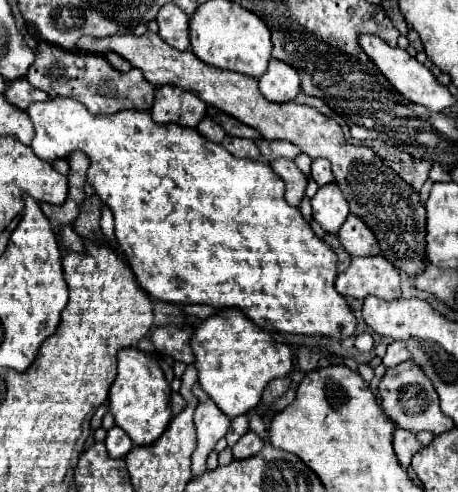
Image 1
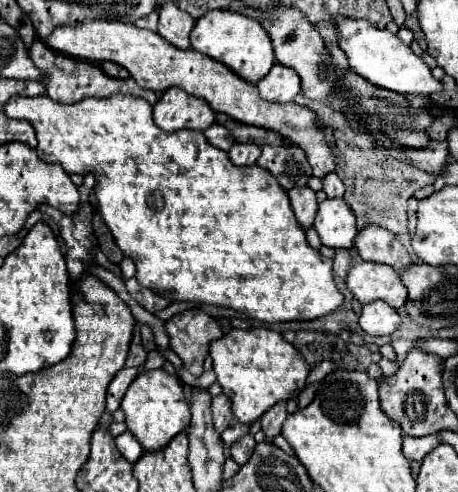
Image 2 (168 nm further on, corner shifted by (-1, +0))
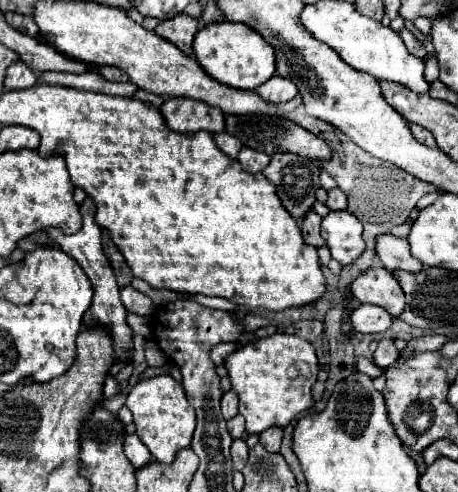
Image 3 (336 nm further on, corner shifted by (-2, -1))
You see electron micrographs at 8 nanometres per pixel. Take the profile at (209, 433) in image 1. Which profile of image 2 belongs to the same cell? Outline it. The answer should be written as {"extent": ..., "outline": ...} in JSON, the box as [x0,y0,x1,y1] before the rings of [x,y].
{"extent":[210,394,232,434],"outline":[[[222,394],[220,396],[214,396],[212,402],[210,402],[210,410],[212,410],[212,422],[214,422],[214,430],[218,434],[222,434],[222,430],[226,430],[226,426],[230,426],[232,422],[232,414],[230,414],[230,402],[228,398],[224,398]]]}

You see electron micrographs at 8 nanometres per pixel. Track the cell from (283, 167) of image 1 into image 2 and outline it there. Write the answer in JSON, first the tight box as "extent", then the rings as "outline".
{"extent":[288,186,318,228],"outline":[[[308,186],[294,188],[294,190],[288,190],[288,196],[290,196],[290,204],[294,208],[294,214],[298,218],[298,224],[302,228],[308,228],[314,222],[314,216],[316,216],[316,210],[318,210],[314,190],[308,188]]]}

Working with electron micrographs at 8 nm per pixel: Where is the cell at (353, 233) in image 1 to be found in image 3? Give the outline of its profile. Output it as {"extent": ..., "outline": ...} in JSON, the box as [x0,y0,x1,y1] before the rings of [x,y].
{"extent":[377,235,423,271],"outline":[[[379,235],[377,237],[377,257],[381,259],[381,265],[389,271],[403,269],[403,271],[423,271],[423,263],[419,263],[411,253],[409,253],[409,243],[407,239],[399,239],[393,235]]]}

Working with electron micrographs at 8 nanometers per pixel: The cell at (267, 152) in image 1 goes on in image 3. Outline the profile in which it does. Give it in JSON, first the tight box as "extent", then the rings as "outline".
{"extent":[263,153,321,221],"outline":[[[275,153],[263,169],[263,175],[275,185],[283,207],[297,221],[301,221],[303,215],[307,215],[305,211],[311,211],[317,201],[315,191],[321,187],[319,173],[321,169],[315,161],[293,153]]]}

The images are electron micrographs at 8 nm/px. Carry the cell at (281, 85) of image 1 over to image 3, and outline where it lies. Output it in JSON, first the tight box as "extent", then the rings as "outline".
{"extent":[255,75,297,103],"outline":[[[273,75],[267,83],[257,87],[255,93],[269,103],[287,103],[297,95],[297,87],[293,81],[283,79],[279,75]]]}

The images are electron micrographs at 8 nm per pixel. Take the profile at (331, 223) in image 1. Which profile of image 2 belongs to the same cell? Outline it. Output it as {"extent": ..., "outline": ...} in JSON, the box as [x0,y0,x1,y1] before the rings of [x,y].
{"extent":[316,198,358,248],"outline":[[[326,198],[316,214],[316,232],[324,246],[352,248],[358,234],[356,218],[344,198]]]}

